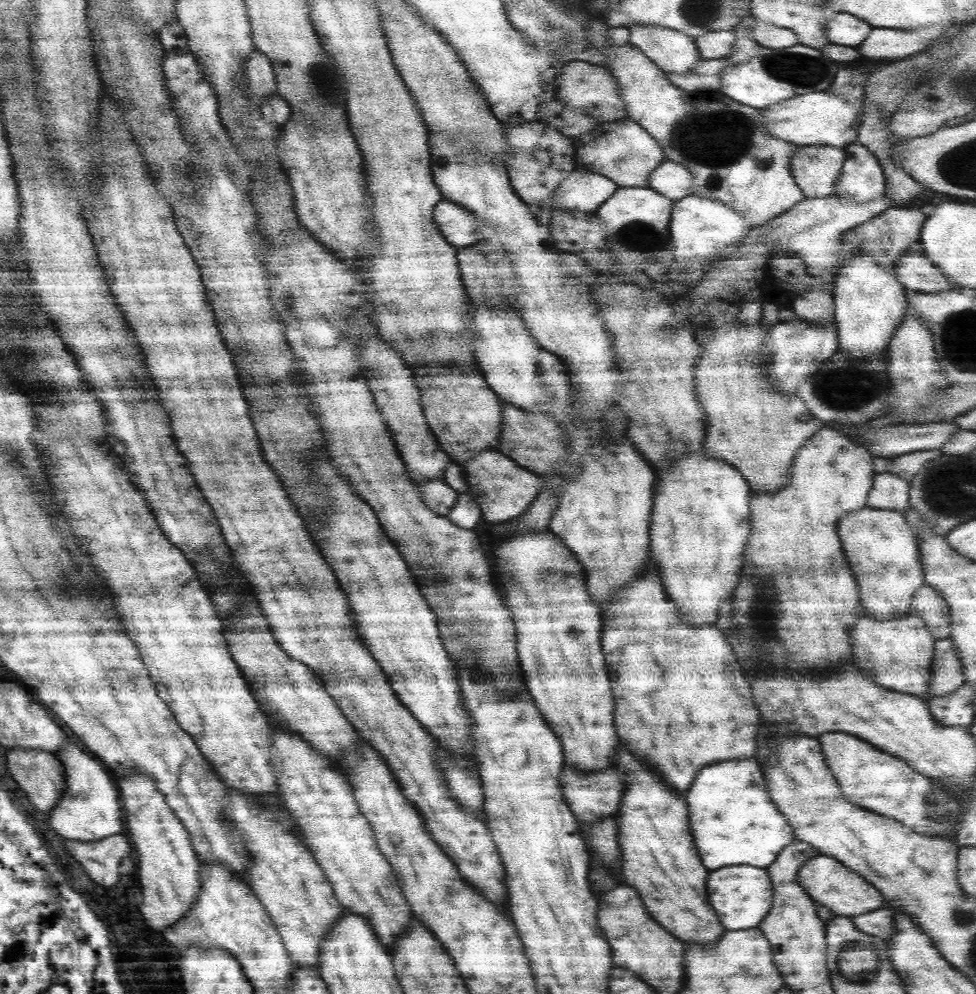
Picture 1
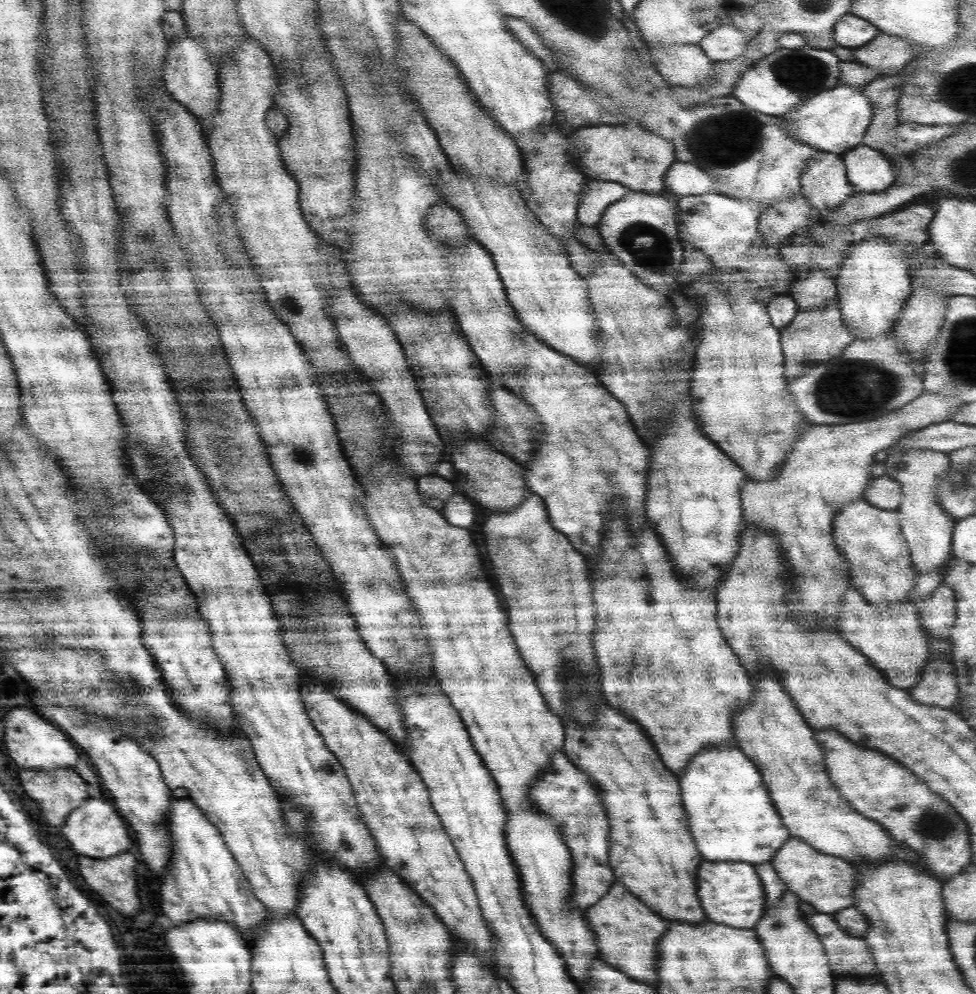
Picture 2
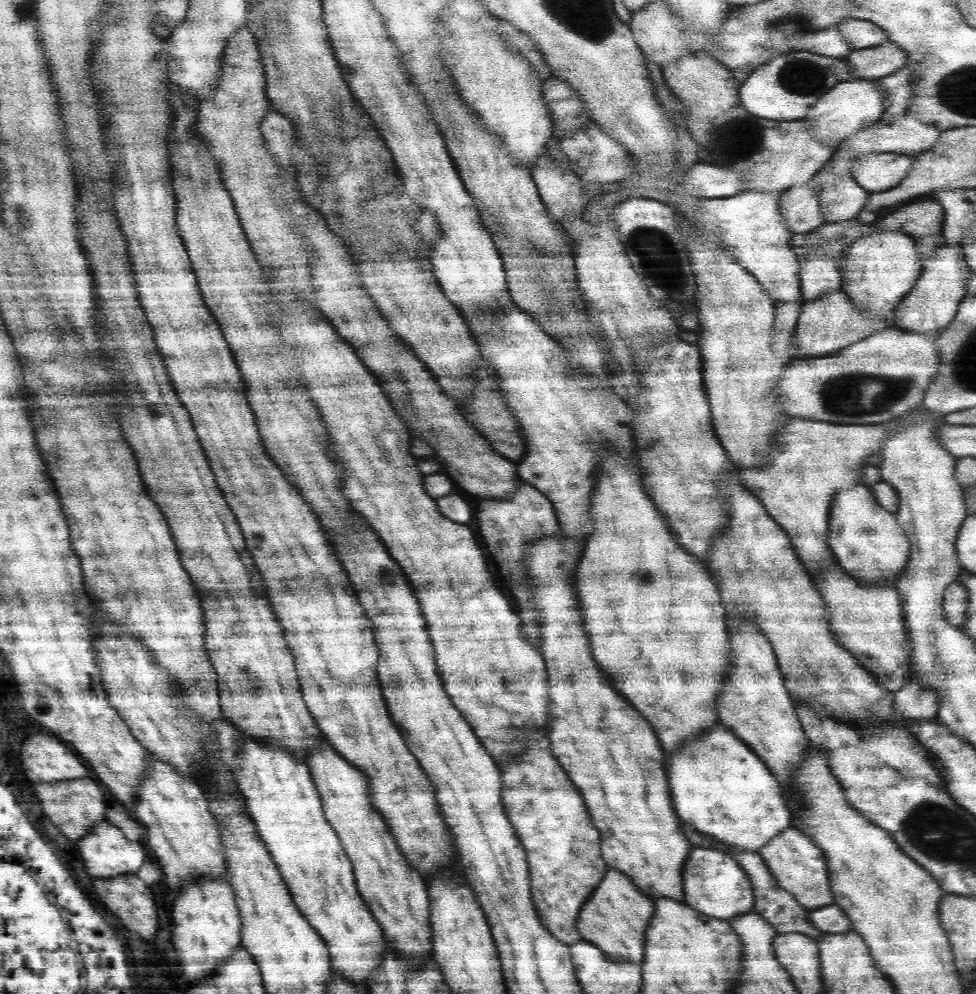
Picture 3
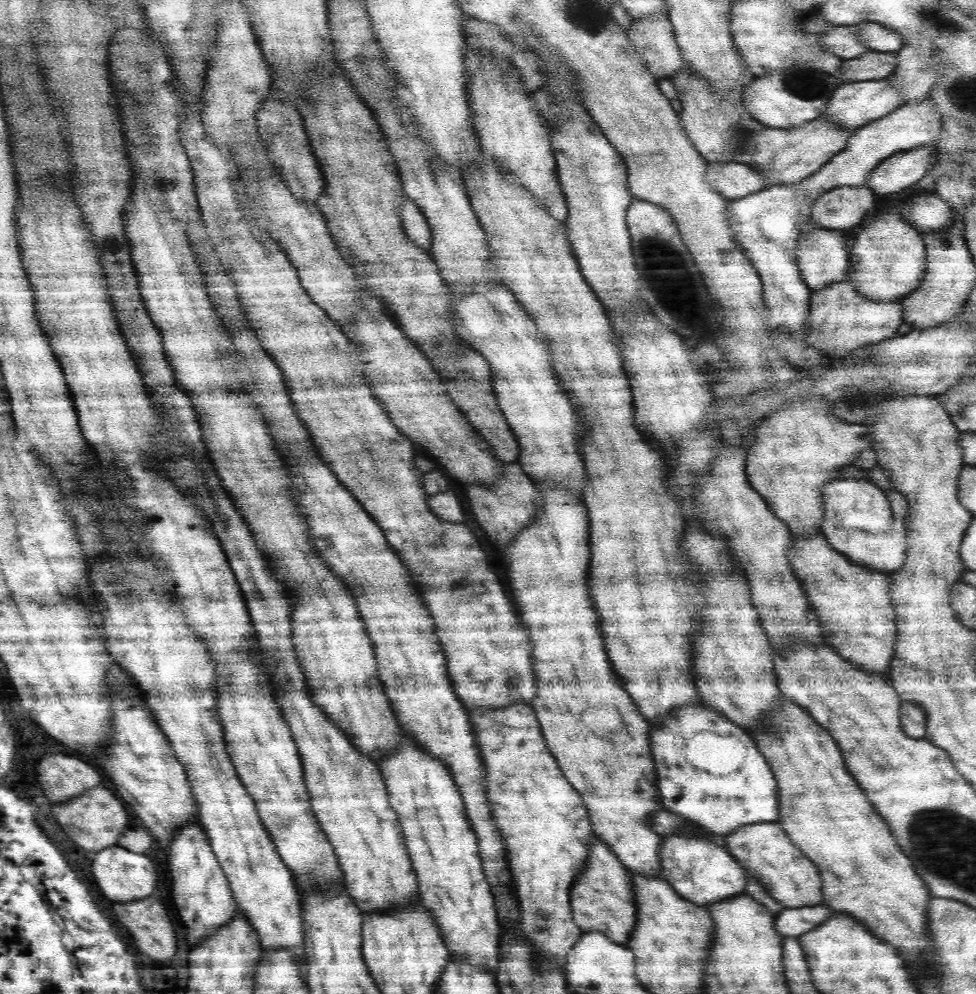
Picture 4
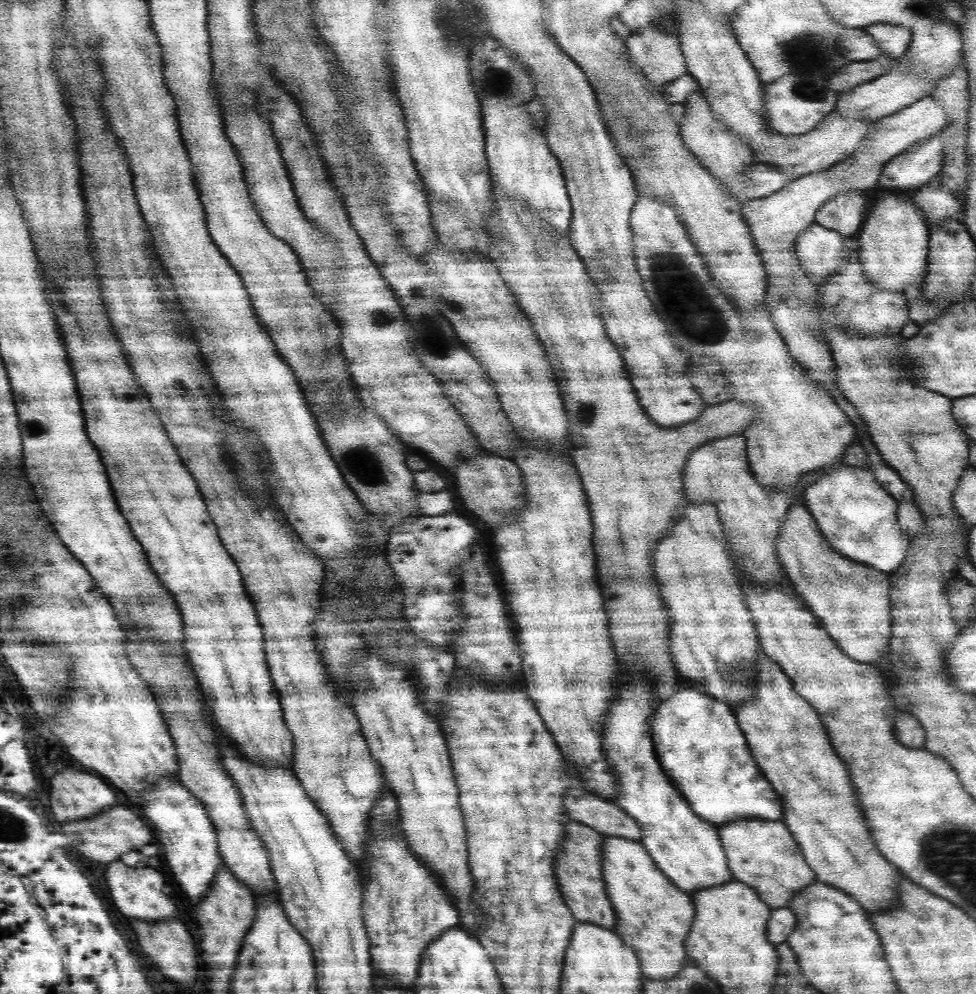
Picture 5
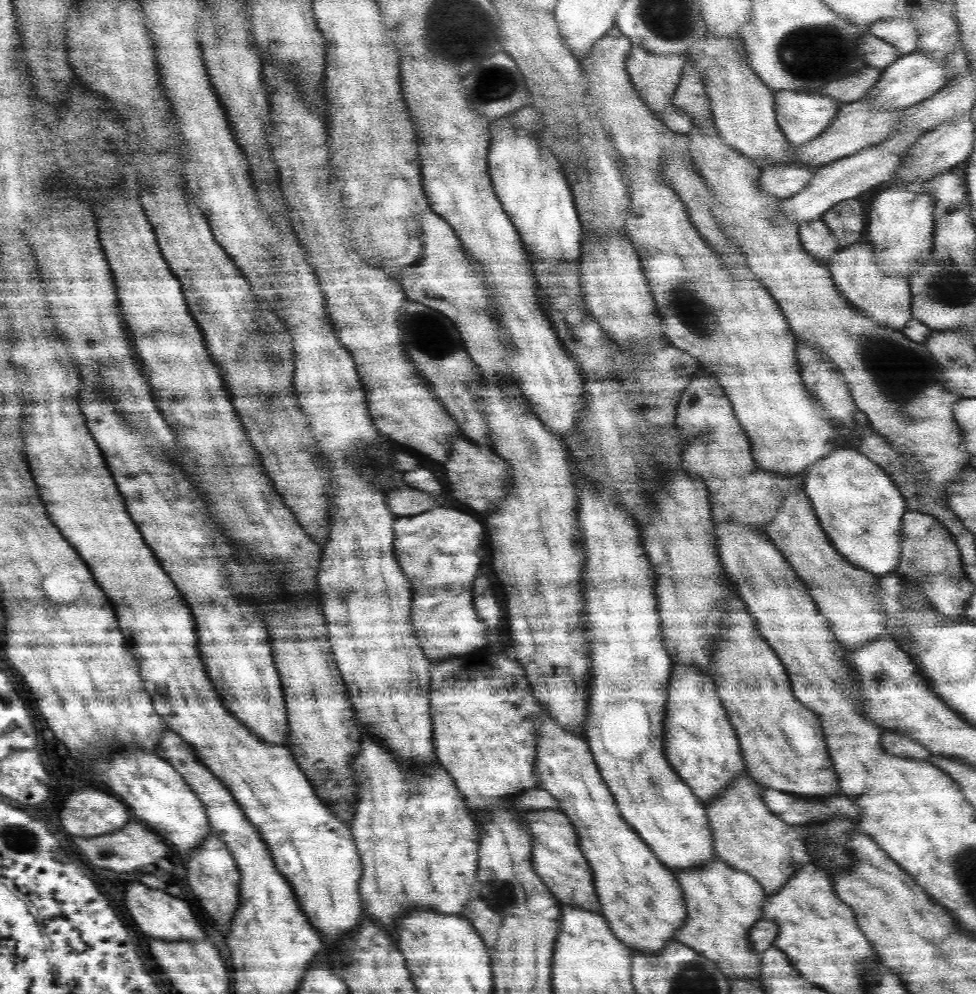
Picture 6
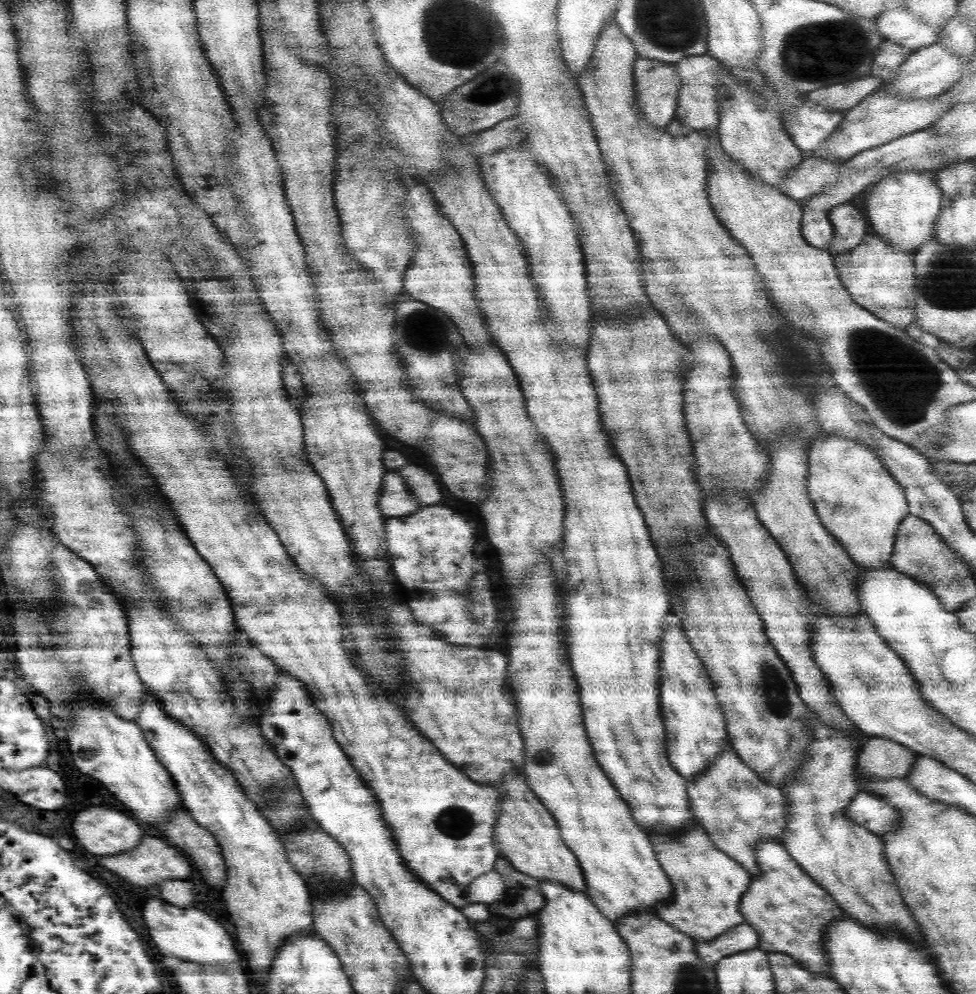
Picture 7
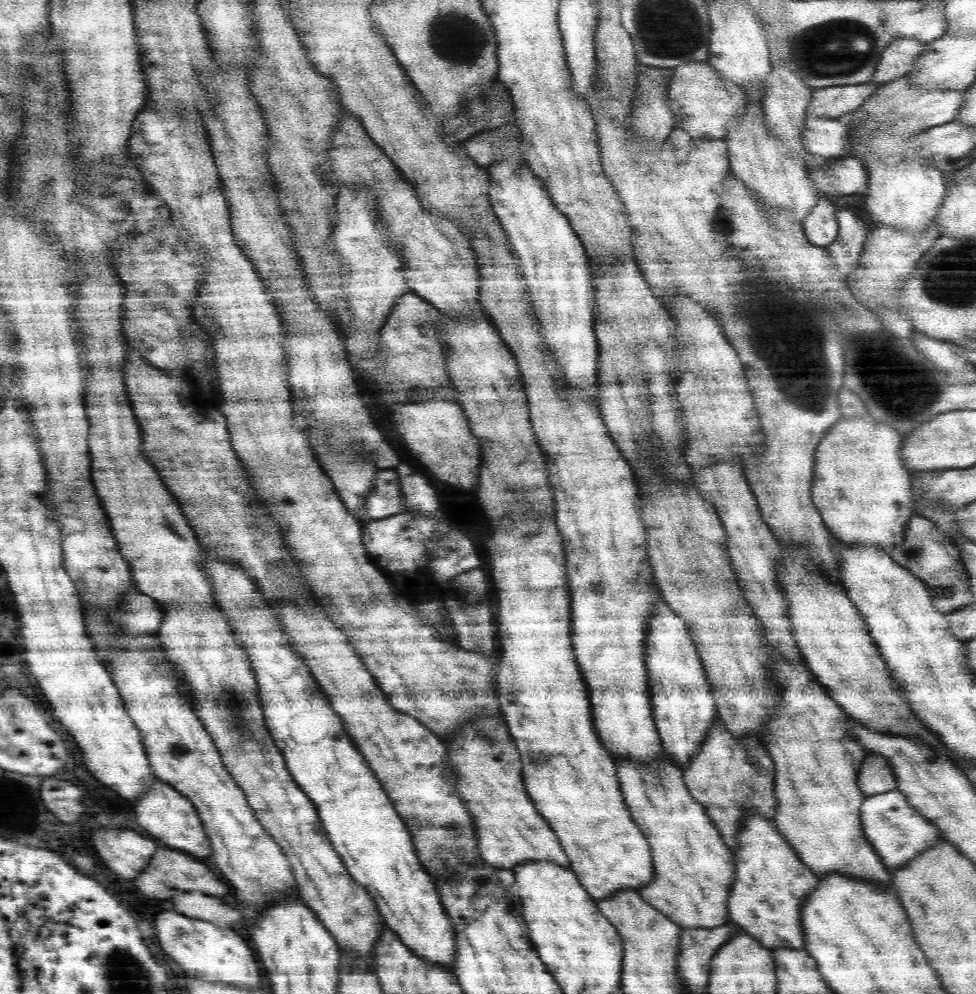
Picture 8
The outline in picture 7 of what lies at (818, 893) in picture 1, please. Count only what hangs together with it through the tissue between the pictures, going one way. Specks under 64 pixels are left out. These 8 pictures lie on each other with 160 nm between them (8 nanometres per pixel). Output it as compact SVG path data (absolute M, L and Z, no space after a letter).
M729 744L706 774L689 780L689 798L697 824L706 829L713 844L740 862L753 877L760 877L761 867L754 859L754 848L766 838L781 840L787 823L783 788L762 781Z

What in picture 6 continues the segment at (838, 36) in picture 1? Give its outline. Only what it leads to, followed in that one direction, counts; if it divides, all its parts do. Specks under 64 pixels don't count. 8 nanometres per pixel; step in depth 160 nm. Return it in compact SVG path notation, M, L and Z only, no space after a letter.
M882 19L867 26L867 31L894 46L901 55L916 52L919 32L912 20Z

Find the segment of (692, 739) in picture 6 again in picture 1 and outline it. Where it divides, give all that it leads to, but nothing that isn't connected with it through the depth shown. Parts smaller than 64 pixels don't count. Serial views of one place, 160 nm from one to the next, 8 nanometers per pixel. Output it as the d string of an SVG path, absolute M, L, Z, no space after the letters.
M755 759L718 762L718 766L706 766L706 770L700 770L697 776L698 778L694 780L692 788L690 788L684 798L687 801L687 809L689 810L689 830L691 836L694 837L695 844L698 846L698 852L700 852L700 858L702 858L702 862L704 862L704 866L706 866L708 870L716 870L716 868L722 868L722 866L734 866L734 864L752 864L752 866L766 869L772 865L772 862L776 860L776 856L778 856L790 842L795 842L796 836L793 833L793 827L786 821L786 816L782 814L781 811L778 811L778 808L774 805L769 790L766 787L761 768Z

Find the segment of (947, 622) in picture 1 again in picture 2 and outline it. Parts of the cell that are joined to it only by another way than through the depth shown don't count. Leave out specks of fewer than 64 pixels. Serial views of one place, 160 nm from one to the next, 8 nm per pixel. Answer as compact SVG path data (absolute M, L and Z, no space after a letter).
M938 585L926 598L919 599L913 605L913 609L919 614L919 621L921 622L924 630L930 637L937 639L949 639L954 628L956 618L956 601L954 598L955 592L946 585Z

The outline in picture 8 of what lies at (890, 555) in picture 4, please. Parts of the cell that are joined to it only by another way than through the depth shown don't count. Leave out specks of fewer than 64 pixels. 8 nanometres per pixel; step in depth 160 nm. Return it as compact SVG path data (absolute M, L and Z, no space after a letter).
M871 416L860 418L839 418L838 422L831 426L831 430L824 434L815 449L815 465L814 478L811 488L811 497L815 507L820 511L824 524L830 529L833 535L840 538L843 544L848 544L850 547L862 548L880 548L886 552L890 552L896 545L902 544L905 537L906 528L910 518L914 515L915 496L913 486L911 484L910 472L903 466L901 455L899 454L898 444L902 442L902 436L894 428L877 423Z

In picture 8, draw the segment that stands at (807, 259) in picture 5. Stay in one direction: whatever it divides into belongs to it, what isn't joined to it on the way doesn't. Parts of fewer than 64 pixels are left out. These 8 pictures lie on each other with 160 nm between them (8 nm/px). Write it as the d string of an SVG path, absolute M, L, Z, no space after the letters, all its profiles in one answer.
M821 196L810 214L804 218L803 231L813 245L826 248L836 240L839 230L837 212L836 206Z

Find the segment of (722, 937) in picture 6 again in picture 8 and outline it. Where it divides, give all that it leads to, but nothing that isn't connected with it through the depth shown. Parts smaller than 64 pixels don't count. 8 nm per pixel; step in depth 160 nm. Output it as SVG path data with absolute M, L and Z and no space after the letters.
M663 752L656 768L634 761L618 761L615 765L624 802L654 854L654 882L637 892L682 929L724 925L729 916L726 900L737 872L735 858L706 810L698 802L684 806L686 800L695 801L687 790L683 768L666 760Z

